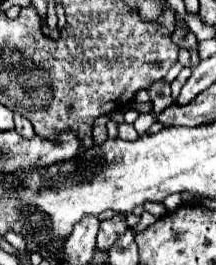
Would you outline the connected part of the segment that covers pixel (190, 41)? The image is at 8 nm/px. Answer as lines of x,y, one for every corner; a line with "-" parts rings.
176,24
174,32
172,32
172,40
180,46
180,48
186,48
186,50
198,50
198,40
194,36
192,30
184,30

